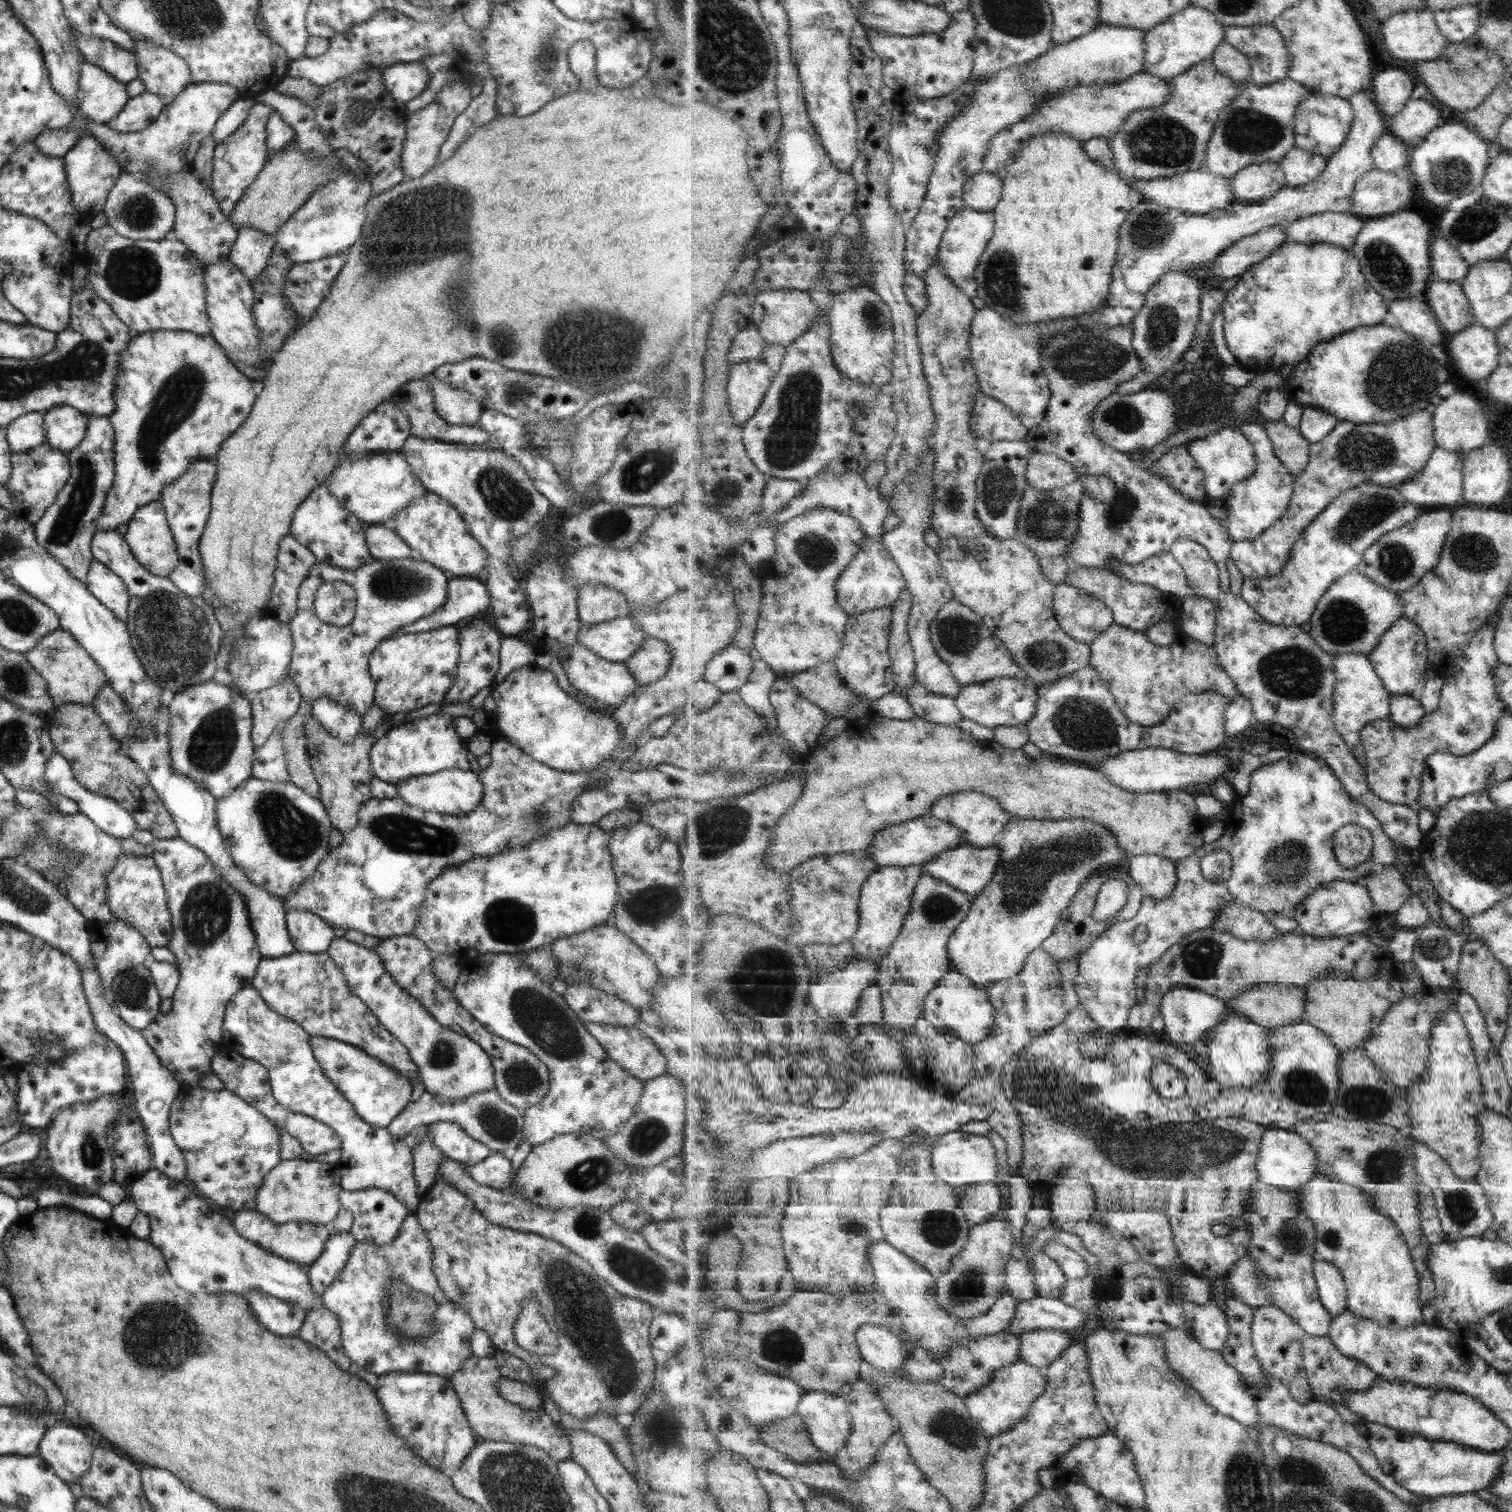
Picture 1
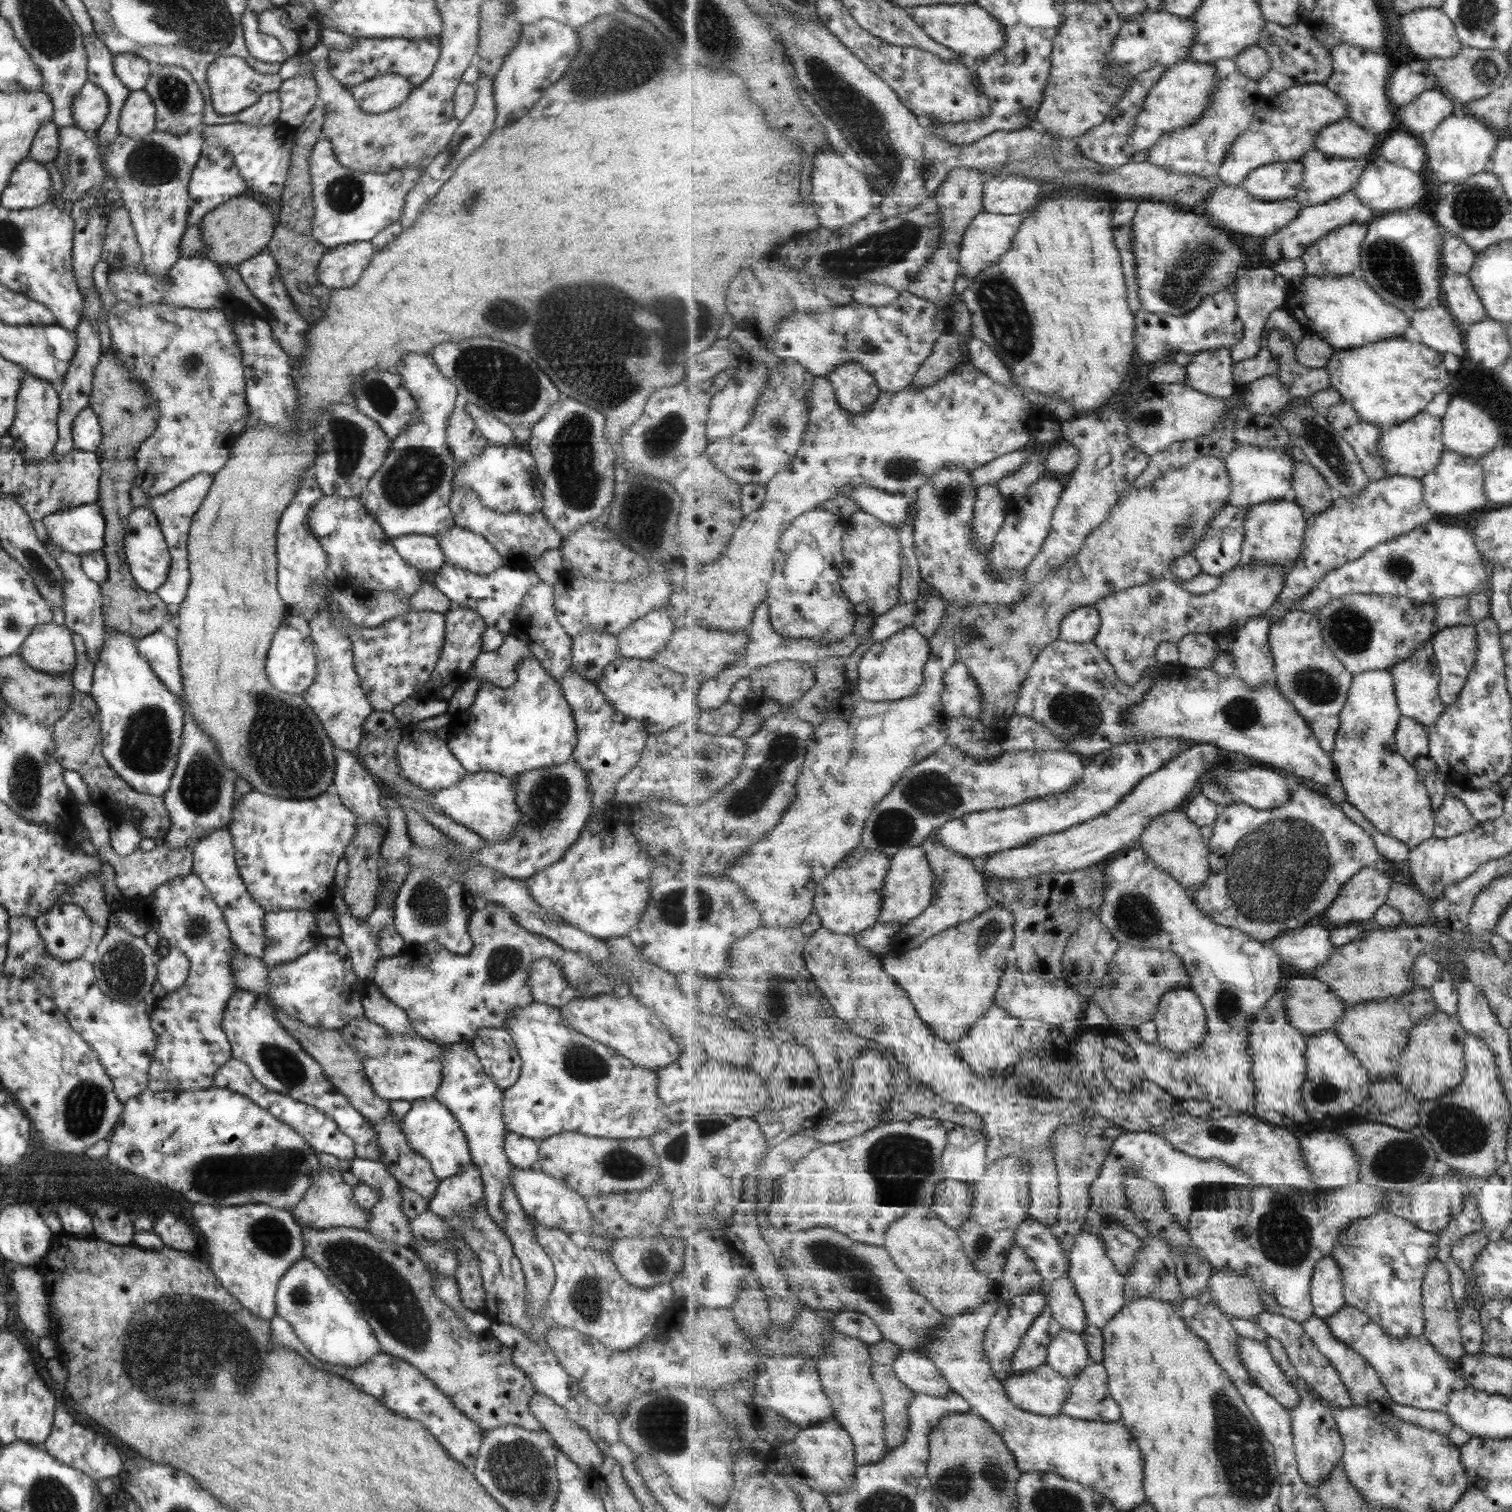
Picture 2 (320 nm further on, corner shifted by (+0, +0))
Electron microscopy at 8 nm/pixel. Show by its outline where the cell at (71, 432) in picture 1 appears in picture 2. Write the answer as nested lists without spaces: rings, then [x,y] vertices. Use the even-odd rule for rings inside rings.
[[[87,406],[77,413],[71,423],[73,450],[93,453],[102,439],[98,416]]]

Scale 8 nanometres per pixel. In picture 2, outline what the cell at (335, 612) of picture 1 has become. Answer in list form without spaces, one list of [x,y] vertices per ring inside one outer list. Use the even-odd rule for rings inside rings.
[[[407,611],[371,628],[356,628],[334,613],[334,627],[350,638],[355,672],[373,711],[390,710],[409,697],[421,697],[422,686],[438,661],[444,639],[444,615]]]

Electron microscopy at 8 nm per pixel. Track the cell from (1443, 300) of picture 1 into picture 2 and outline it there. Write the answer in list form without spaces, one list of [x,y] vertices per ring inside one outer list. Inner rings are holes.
[[[1447,274],[1441,283],[1445,293],[1444,306],[1451,312],[1453,318],[1459,320],[1466,328],[1475,325],[1481,319],[1486,319],[1477,291],[1467,275]]]

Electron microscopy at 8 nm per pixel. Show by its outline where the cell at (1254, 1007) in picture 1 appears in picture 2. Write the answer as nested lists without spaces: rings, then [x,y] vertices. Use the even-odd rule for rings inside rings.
[[[1315,977],[1287,979],[1281,992],[1285,994],[1286,1011],[1290,1022],[1296,1026],[1306,1037],[1311,1037],[1332,1030],[1345,1014],[1346,1004],[1337,994],[1333,994],[1330,986],[1318,981]]]

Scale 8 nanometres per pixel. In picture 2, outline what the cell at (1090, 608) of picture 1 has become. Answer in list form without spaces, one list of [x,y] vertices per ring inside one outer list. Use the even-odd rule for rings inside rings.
[[[1096,605],[1081,606],[1068,612],[1060,626],[1060,638],[1069,642],[1093,641],[1101,628],[1100,610]]]

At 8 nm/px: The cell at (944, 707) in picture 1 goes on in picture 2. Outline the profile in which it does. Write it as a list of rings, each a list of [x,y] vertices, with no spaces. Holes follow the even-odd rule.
[[[914,626],[900,630],[884,641],[875,642],[858,662],[857,689],[859,696],[871,701],[896,701],[920,692],[924,685],[925,669],[931,657],[928,639]]]

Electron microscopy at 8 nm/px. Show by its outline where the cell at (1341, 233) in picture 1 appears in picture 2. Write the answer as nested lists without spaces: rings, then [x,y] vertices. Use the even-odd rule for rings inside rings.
[[[1341,225],[1303,254],[1304,272],[1309,275],[1354,275],[1360,273],[1361,250],[1369,227]]]

